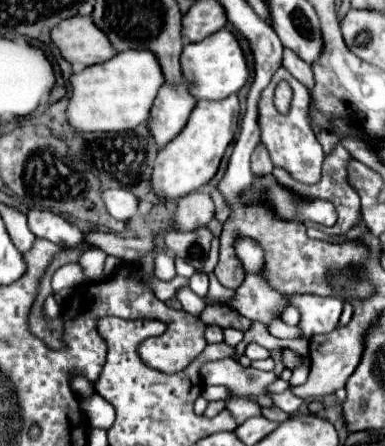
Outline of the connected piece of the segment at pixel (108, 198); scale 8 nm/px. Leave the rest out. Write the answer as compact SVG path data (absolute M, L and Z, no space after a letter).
M108 189L102 193L102 199L108 213L118 221L126 221L136 215L138 199L126 189Z

